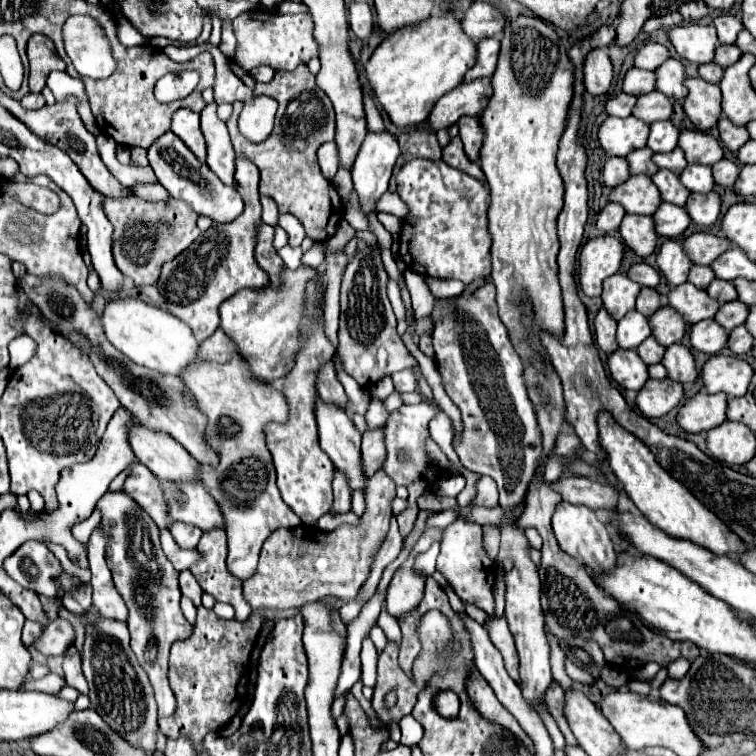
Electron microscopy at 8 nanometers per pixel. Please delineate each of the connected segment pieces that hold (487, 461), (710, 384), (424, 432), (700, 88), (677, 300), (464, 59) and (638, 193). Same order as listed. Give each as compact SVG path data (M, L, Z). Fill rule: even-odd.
M485 281L469 297L459 295L453 299L437 301L431 317L435 317L435 329L433 329L435 365L441 373L447 395L461 409L465 425L463 435L455 445L455 451L461 463L469 471L475 471L479 475L489 475L495 479L499 487L499 505L503 509L515 507L525 499L535 469L543 459L543 439L537 427L535 409L531 405L531 399L527 397L527 387L523 383L523 361L515 353L509 333L497 315L495 285L491 285L491 281Z
M713 355L701 371L707 393L723 391L729 397L743 397L747 393L751 377L751 365L735 355Z
M427 401L419 405L403 405L399 411L393 411L385 423L385 443L387 443L387 459L383 463L383 469L397 485L411 485L413 481L427 481L429 485L435 485L435 481L443 475L443 471L429 459L425 451L425 441L429 439L429 427L427 423L439 413L439 409Z
M685 79L689 95L685 97L683 111L699 131L711 129L721 115L721 89L703 79Z
M691 283L673 287L667 295L667 305L673 307L677 313L681 313L683 319L691 325L697 321L715 317L717 309L721 307L719 301L711 299L703 289L697 289Z
M453 11L427 17L411 29L399 29L375 49L365 65L369 89L379 99L397 127L415 127L427 121L437 99L455 89L467 69L475 65L475 41L471 41Z
M633 175L625 183L613 187L607 201L619 203L625 209L625 213L653 215L655 209L661 205L661 195L651 177Z

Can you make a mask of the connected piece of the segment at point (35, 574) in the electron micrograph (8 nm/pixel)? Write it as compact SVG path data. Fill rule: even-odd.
M41 541L23 543L5 559L3 569L11 579L37 595L59 595L59 575L63 569L59 559Z

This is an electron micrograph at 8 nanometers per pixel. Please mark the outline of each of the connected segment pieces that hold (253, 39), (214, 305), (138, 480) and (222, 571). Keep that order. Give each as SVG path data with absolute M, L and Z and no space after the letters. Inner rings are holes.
M263 10L259 17L259 14L247 11L235 17L233 31L237 39L234 61L247 71L259 65L271 65L275 71L293 71L297 65L307 63L309 59L319 55L319 45L315 45L309 13L279 15Z
M243 157L237 159L235 187L241 195L247 197L245 213L231 223L213 223L191 247L187 247L173 261L165 263L159 277L159 291L165 297L167 311L185 321L193 329L193 335L199 343L205 341L217 329L217 309L225 299L235 295L239 289L259 289L269 283L267 273L263 273L263 269L259 269L255 261L255 233L261 223L261 203L257 191L259 171L251 161ZM213 249L219 251L219 261L217 265L211 265L213 271L207 271L209 251ZM201 261L205 263L205 267L199 267Z
M137 461L131 465L131 475L127 477L123 491L139 503L139 507L157 523L159 529L171 527L167 517L167 501L163 497L159 479L145 465L139 465Z
M221 529L205 531L197 549L205 557L191 567L191 573L201 585L201 589L205 593L211 593L217 601L231 604L235 610L235 619L246 621L252 609L242 595L242 581L235 579L225 565L227 559L225 531Z

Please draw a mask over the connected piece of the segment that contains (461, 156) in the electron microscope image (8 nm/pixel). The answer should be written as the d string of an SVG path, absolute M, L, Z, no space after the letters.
M453 137L453 139L449 141L449 145L443 147L443 161L445 161L447 165L451 165L451 167L455 167L455 169L459 169L459 171L463 171L463 173L479 179L479 181L485 181L485 175L483 175L479 163L469 161L469 157L465 155L461 137Z

